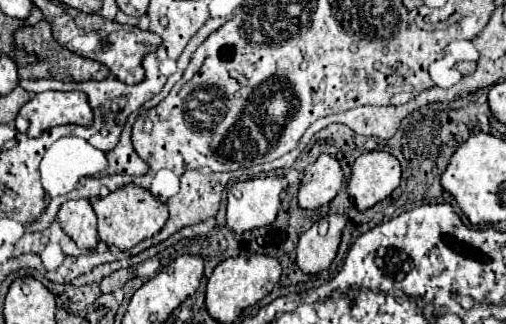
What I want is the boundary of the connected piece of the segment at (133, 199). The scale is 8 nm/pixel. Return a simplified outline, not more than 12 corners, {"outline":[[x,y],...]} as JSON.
{"outline":[[133,183],[93,199],[99,239],[127,251],[157,235],[165,203]]}

